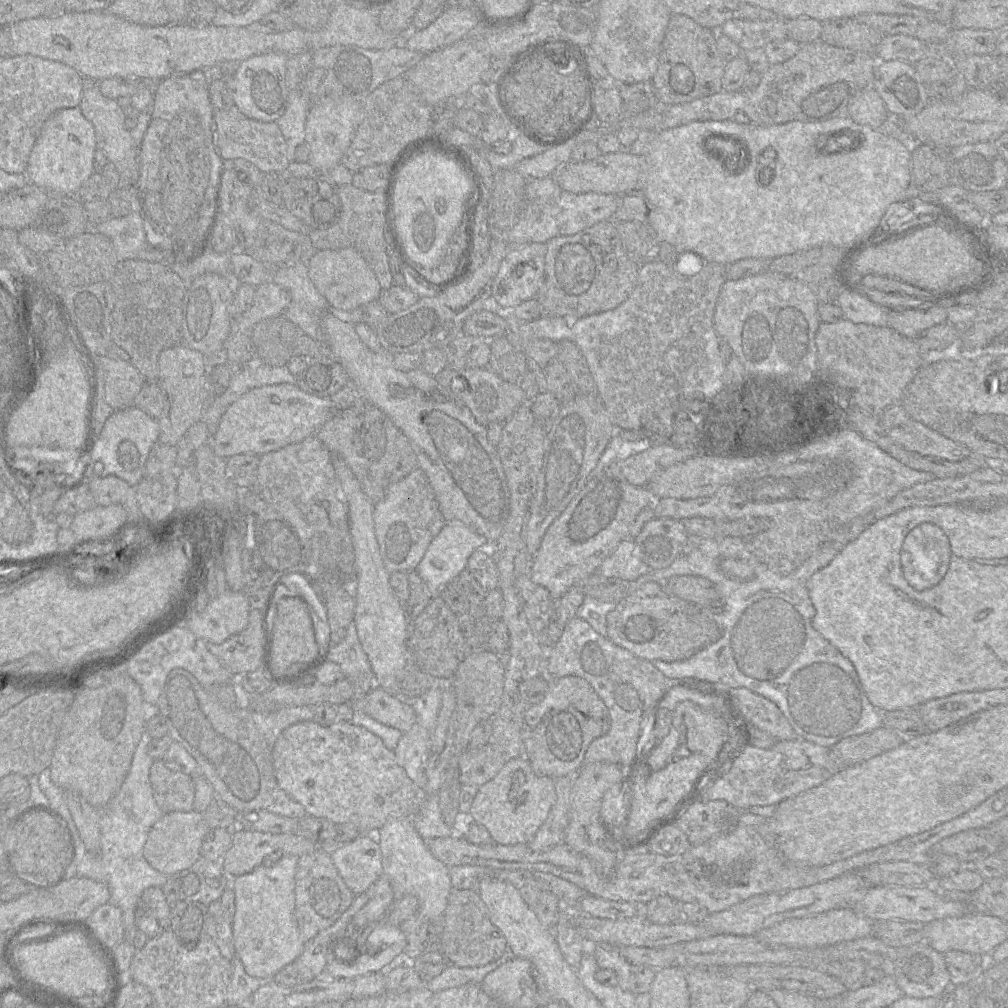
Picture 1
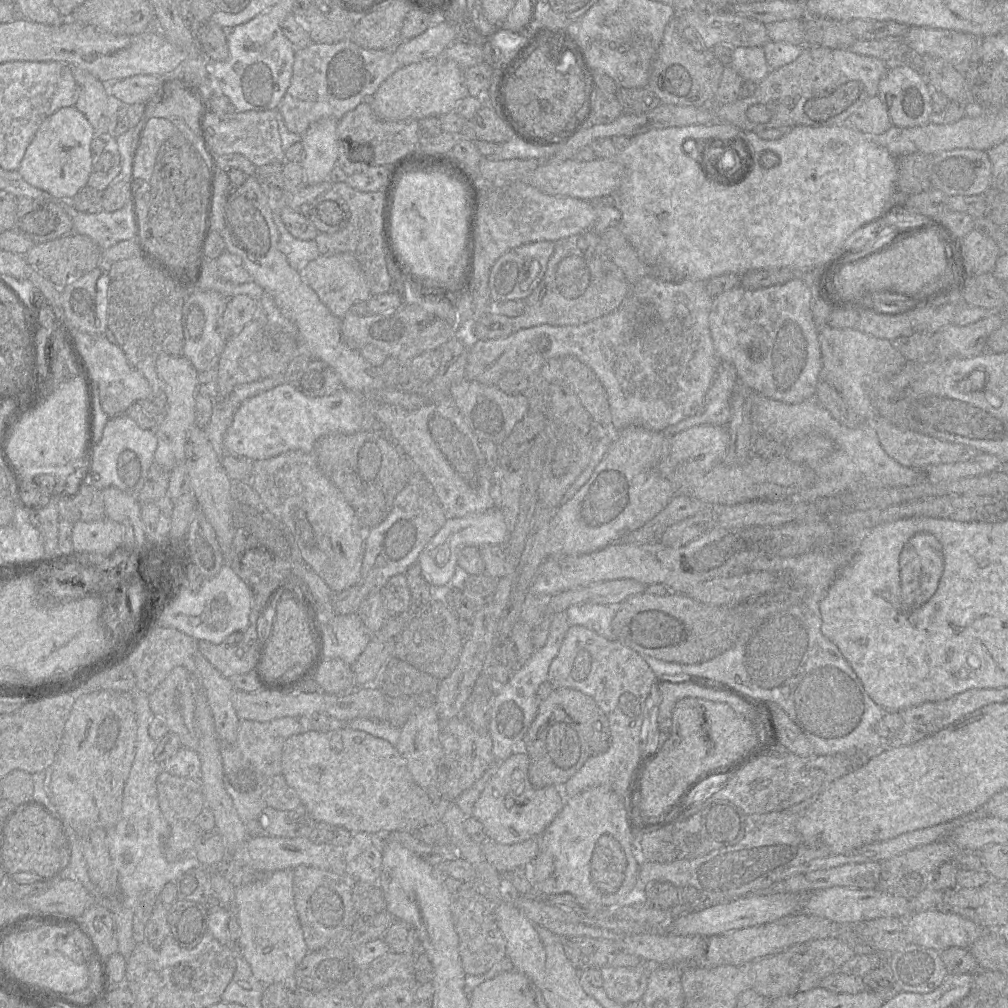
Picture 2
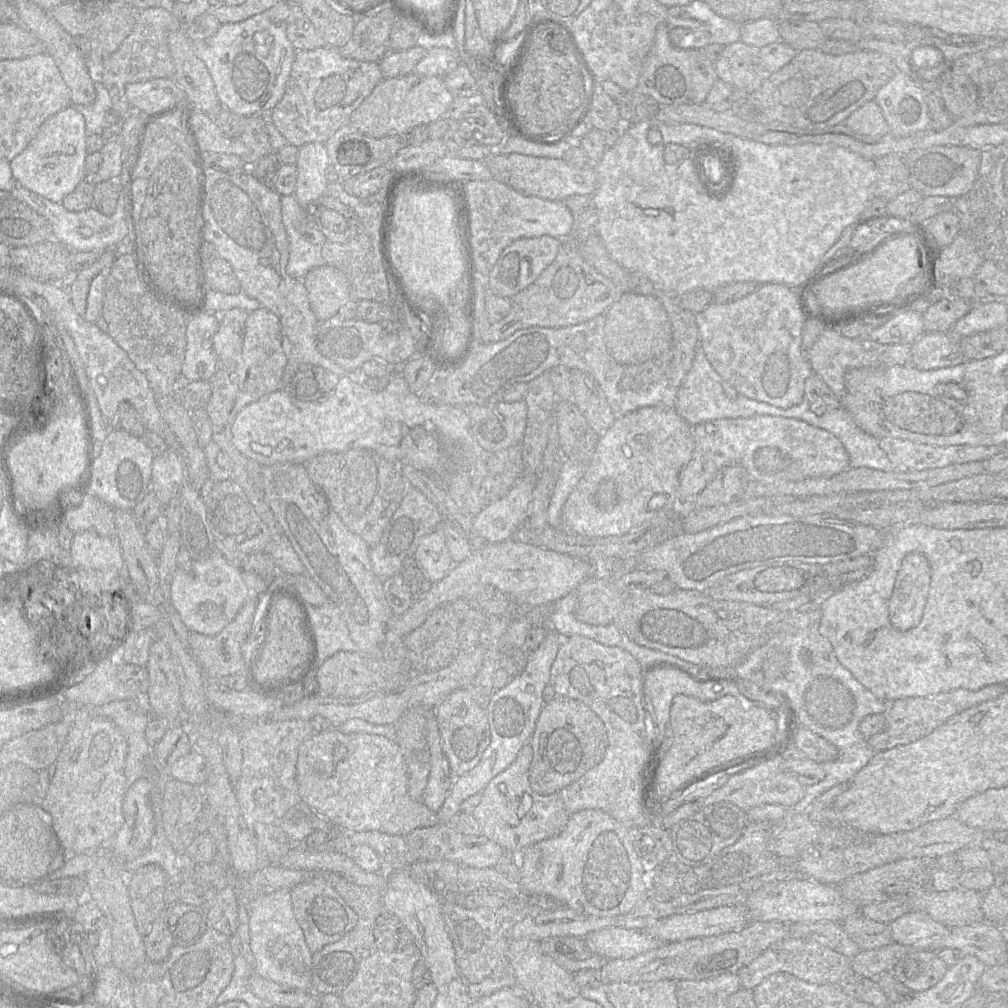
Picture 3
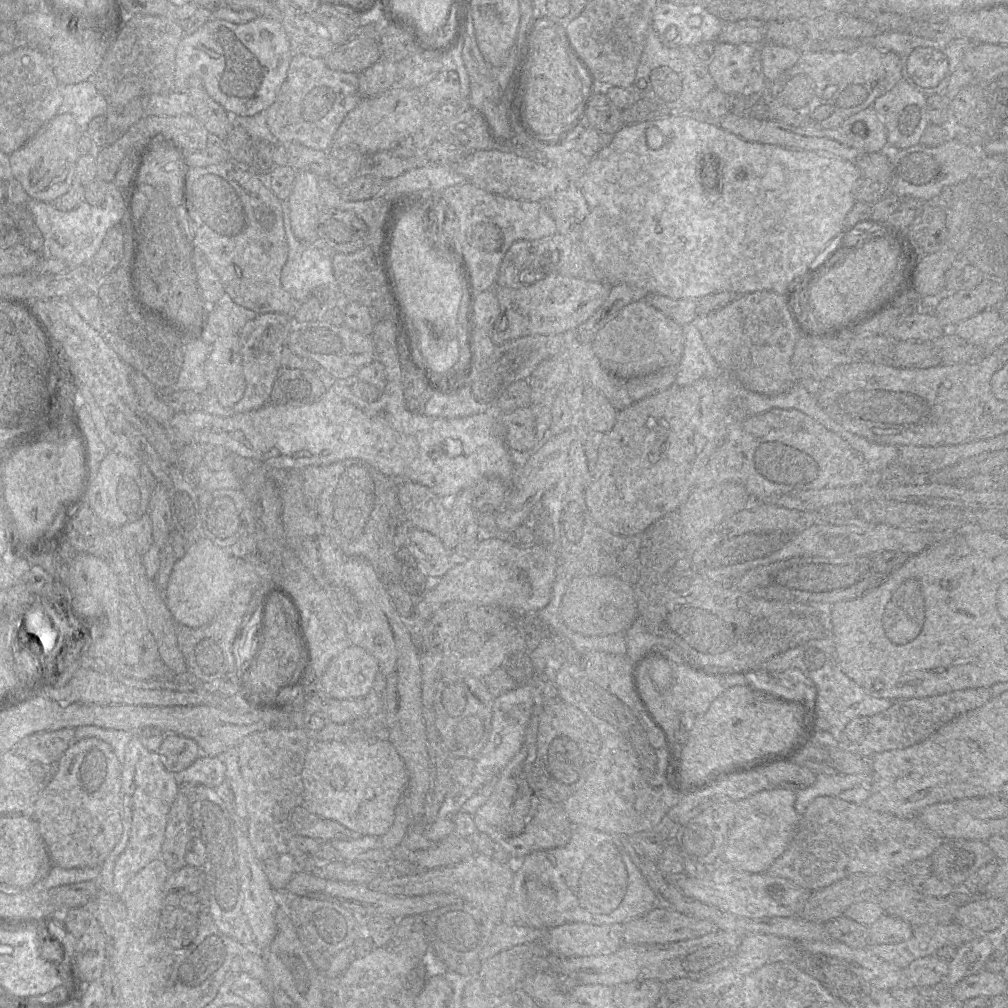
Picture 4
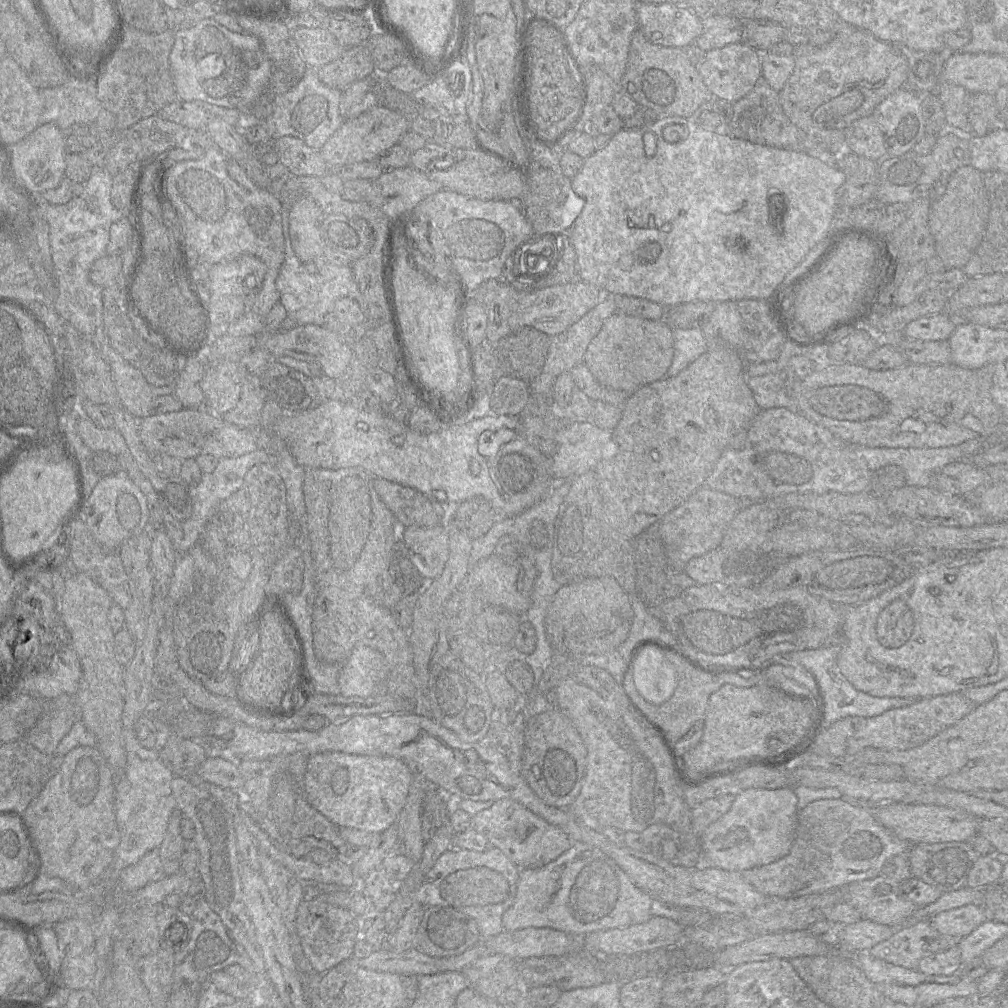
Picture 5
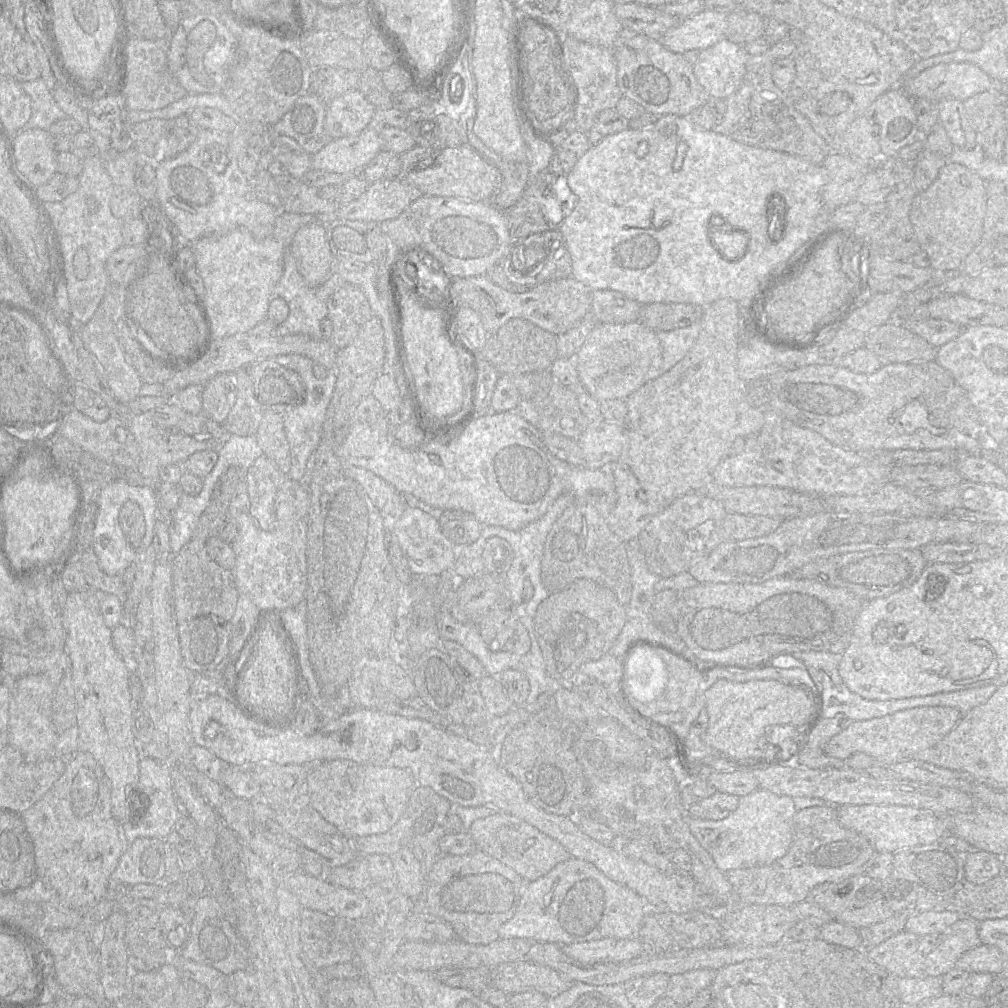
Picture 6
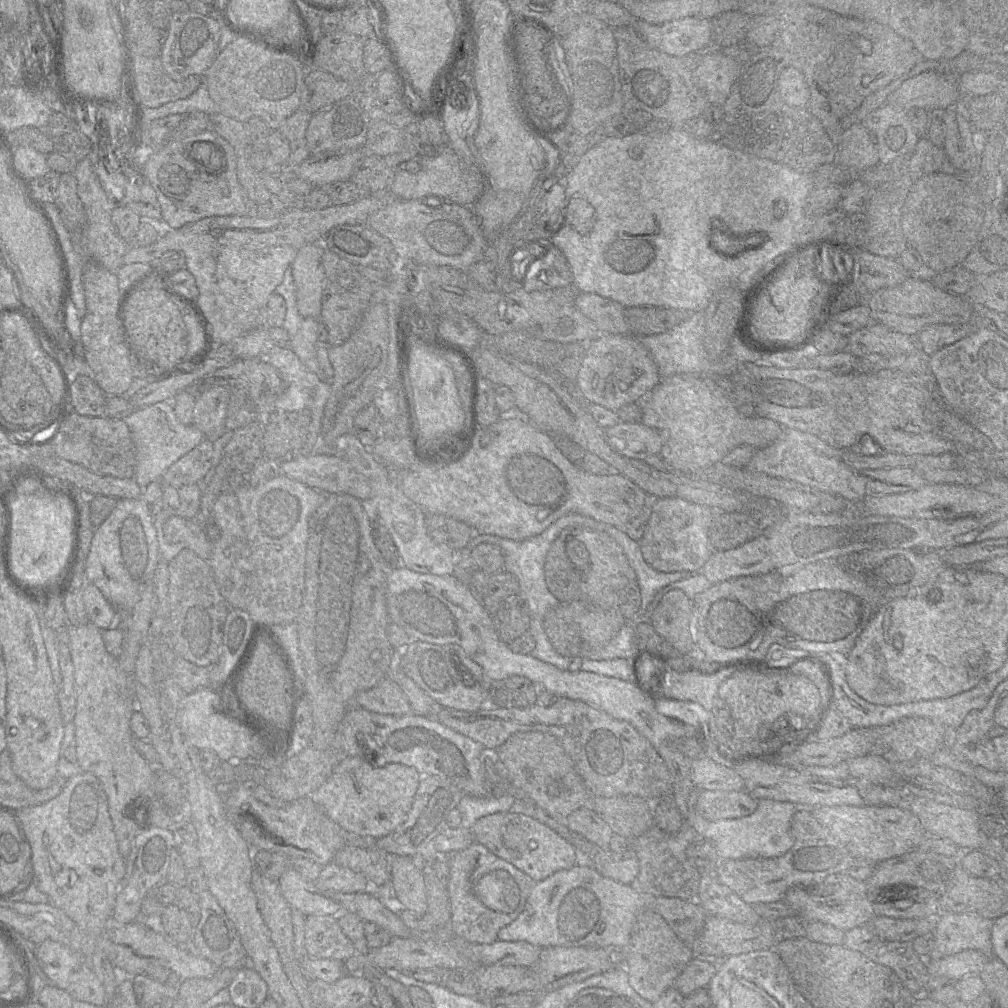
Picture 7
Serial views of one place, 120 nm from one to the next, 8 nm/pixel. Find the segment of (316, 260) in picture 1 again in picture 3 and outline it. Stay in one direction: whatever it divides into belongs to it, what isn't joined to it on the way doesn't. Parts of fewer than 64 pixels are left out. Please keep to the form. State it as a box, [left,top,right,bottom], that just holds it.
[302,264,352,321]

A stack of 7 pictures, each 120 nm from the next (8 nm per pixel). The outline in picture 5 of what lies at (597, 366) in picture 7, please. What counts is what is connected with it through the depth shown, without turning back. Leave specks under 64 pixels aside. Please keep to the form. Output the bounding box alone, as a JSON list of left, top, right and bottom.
[582,311,673,394]

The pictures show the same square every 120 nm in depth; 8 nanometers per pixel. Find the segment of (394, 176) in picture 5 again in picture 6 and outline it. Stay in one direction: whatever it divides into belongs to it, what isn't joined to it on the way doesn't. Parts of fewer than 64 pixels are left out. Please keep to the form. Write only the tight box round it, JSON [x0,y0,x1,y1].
[333,177,423,223]

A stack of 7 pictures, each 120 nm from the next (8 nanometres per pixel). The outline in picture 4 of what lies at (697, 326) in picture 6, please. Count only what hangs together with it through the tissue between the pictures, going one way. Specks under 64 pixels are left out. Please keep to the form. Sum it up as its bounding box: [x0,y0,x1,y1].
[675,322,723,386]

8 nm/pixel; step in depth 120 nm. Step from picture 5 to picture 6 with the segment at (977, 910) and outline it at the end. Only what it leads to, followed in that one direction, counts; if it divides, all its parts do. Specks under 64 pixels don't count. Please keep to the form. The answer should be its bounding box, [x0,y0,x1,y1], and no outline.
[904,908,961,937]

